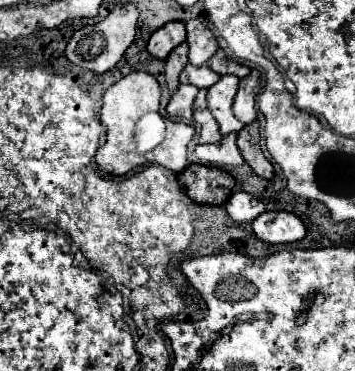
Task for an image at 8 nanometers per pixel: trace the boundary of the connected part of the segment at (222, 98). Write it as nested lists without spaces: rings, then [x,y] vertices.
[[[223,75],[207,91],[207,105],[213,113],[213,117],[217,119],[223,137],[243,129],[243,123],[237,121],[235,115],[231,113],[231,105],[233,105],[233,97],[237,93],[237,85],[239,85],[239,79],[235,75]]]

